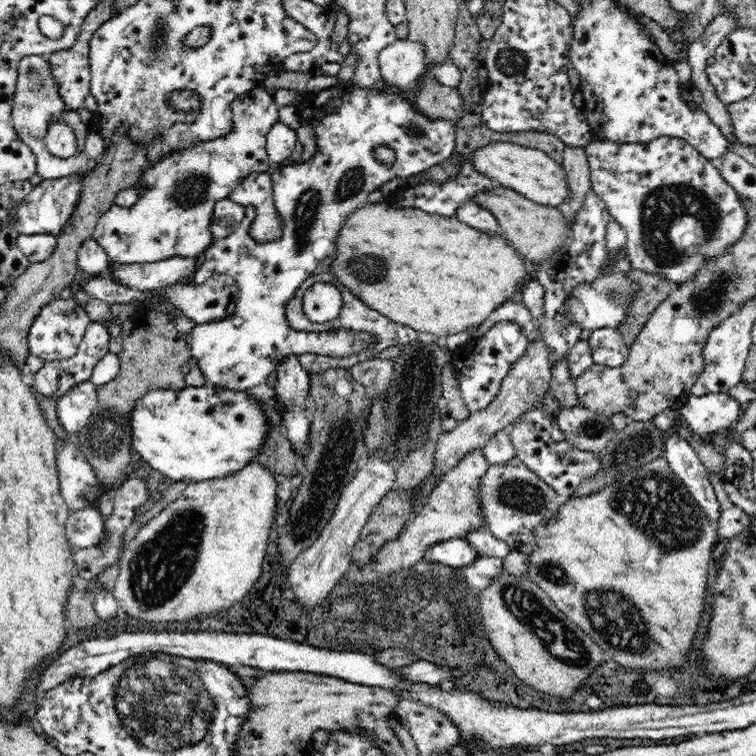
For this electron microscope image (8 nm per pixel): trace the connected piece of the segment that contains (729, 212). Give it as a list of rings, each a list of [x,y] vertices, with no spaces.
[[[668,136],[654,138],[650,142],[610,142],[606,138],[593,138],[588,142],[585,148],[586,158],[590,167],[590,184],[596,195],[606,204],[611,219],[618,222],[627,233],[626,254],[631,268],[640,272],[648,272],[649,274],[660,274],[664,276],[668,282],[674,286],[692,280],[698,274],[698,270],[702,266],[706,266],[712,258],[725,253],[727,248],[736,244],[744,236],[746,226],[748,226],[748,215],[746,215],[746,207],[742,203],[742,199],[736,193],[735,189],[730,186],[722,175],[713,160],[706,158],[700,154],[689,142],[683,138],[672,138]]]

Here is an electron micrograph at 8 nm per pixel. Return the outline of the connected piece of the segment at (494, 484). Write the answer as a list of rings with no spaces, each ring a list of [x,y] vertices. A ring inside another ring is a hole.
[[[518,457],[504,464],[490,465],[479,482],[479,507],[484,528],[503,540],[512,551],[526,555],[536,548],[534,528],[554,517],[560,502],[556,491],[529,470]]]

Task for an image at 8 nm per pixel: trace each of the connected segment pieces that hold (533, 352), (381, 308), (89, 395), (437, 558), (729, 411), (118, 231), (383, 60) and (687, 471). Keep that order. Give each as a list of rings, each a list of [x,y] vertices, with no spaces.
[[[542,336],[534,342],[527,344],[525,353],[511,366],[507,376],[501,382],[500,390],[494,400],[482,410],[470,413],[465,421],[458,423],[453,430],[444,432],[439,436],[436,450],[434,450],[434,468],[432,476],[443,477],[462,457],[465,457],[471,450],[481,449],[493,437],[496,432],[508,429],[524,412],[536,408],[543,399],[543,394],[549,390],[552,371],[548,363],[550,349],[546,347]]]
[[[386,200],[378,204],[367,203],[364,208],[354,210],[344,222],[342,228],[340,228],[340,234],[338,234],[338,239],[336,240],[335,261],[330,264],[330,273],[334,275],[339,283],[348,288],[352,294],[355,294],[372,310],[377,310],[394,322],[410,326],[417,332],[427,332],[443,340],[446,336],[460,334],[464,330],[478,327],[481,322],[484,322],[496,310],[499,304],[508,299],[518,298],[518,294],[522,286],[524,286],[522,280],[527,276],[524,258],[509,243],[502,230],[499,230],[497,234],[498,236],[490,238],[488,234],[482,234],[480,230],[474,230],[474,228],[466,226],[464,222],[457,220],[456,216],[442,217],[436,216],[436,214],[426,214],[424,210],[419,210],[418,208],[397,208],[397,206],[388,204]]]
[[[86,380],[70,388],[57,399],[57,417],[62,428],[70,434],[77,434],[88,424],[97,401],[97,386]]]
[[[451,538],[438,542],[430,548],[430,562],[460,567],[471,565],[480,558],[475,548],[464,538]]]
[[[690,392],[679,414],[686,427],[708,443],[718,431],[731,428],[743,414],[744,407],[730,393],[696,396]]]
[[[263,86],[248,94],[240,94],[230,106],[232,130],[228,134],[208,142],[196,142],[186,150],[169,150],[163,159],[153,165],[148,162],[138,178],[138,202],[128,209],[112,206],[100,216],[96,224],[92,238],[107,252],[109,261],[117,264],[141,264],[175,257],[201,258],[203,252],[214,242],[211,226],[216,202],[229,198],[232,190],[249,174],[266,173],[274,167],[269,161],[265,144],[268,131],[280,121],[278,106],[274,94]]]
[[[408,37],[396,39],[378,53],[381,72],[380,87],[398,88],[408,92],[408,87],[415,81],[426,67],[426,51],[420,41],[412,41]]]
[[[671,432],[666,434],[662,455],[668,460],[676,477],[686,485],[696,504],[700,505],[710,524],[716,525],[720,505],[709,473],[692,445],[676,432]]]

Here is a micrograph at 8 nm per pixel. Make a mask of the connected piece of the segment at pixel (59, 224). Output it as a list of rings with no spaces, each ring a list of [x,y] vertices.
[[[82,176],[62,177],[43,180],[36,185],[24,199],[24,203],[16,210],[13,225],[19,234],[50,234],[58,237],[66,222],[78,207],[82,190]]]

